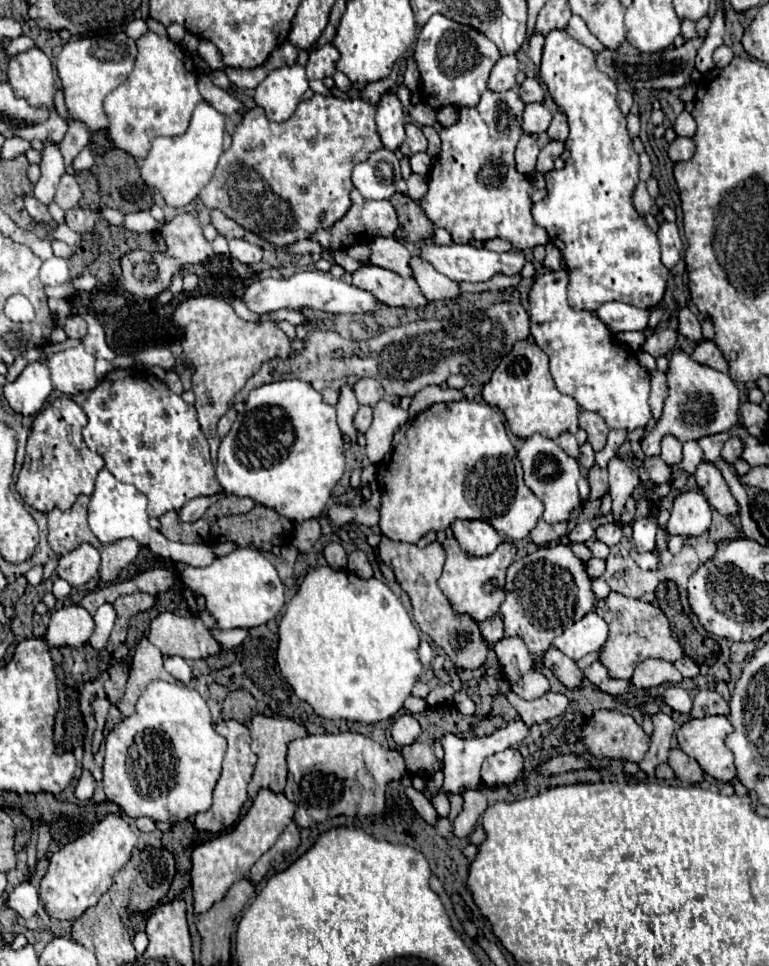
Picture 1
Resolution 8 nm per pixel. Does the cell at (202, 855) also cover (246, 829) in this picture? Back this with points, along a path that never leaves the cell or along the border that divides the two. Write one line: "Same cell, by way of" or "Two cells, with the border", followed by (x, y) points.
Same cell, by way of (223, 843)

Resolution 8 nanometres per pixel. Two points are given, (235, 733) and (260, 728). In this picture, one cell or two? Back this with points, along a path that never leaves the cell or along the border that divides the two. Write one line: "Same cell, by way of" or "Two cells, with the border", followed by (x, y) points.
Two cells, with the border (248, 725), (252, 738), (250, 747), (257, 755), (257, 763), (254, 767), (252, 780), (248, 785), (248, 797)

